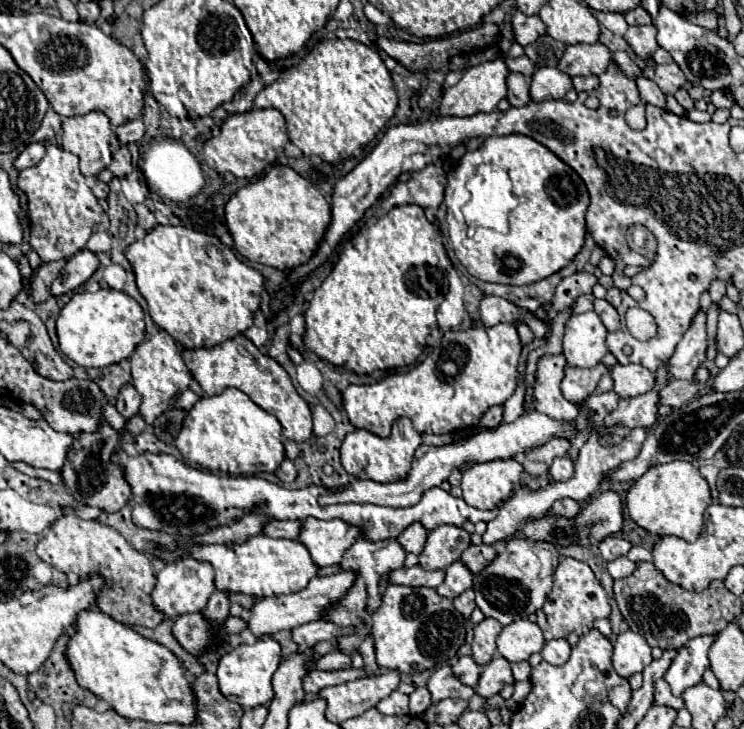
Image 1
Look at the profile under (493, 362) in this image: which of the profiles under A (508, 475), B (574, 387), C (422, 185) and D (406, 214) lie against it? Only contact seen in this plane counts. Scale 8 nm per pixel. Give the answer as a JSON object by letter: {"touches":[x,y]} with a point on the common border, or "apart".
{"A":"apart","B":"apart","C":"apart","D":{"touches":[408,367]}}

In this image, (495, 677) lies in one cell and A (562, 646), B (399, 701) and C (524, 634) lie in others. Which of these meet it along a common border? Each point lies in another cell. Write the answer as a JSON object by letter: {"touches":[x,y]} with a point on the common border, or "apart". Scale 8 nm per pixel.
{"A":"apart","B":"apart","C":{"touches":[504,658]}}

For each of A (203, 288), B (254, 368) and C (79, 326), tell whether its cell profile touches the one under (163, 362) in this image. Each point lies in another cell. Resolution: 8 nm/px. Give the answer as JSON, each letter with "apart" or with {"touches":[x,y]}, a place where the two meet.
{"A":{"touches":[172,337]},"B":{"touches":[185,363]},"C":{"touches":[135,347]}}

